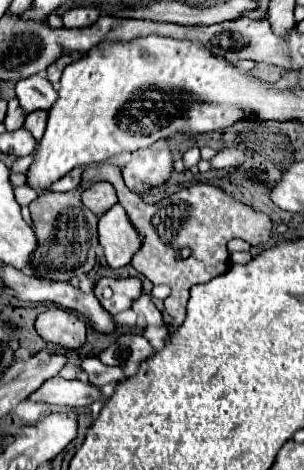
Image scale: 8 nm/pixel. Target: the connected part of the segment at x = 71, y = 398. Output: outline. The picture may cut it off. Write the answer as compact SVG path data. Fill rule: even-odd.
M53 377L51 381L47 381L41 389L37 389L35 393L31 393L31 397L27 397L31 401L43 401L49 405L67 405L67 407L87 407L93 401L101 399L105 401L105 397L99 393L97 387L93 387L91 383L83 383L83 381L67 381L63 377Z

